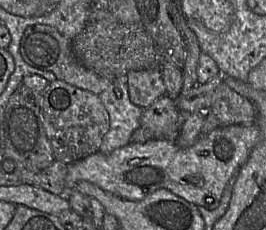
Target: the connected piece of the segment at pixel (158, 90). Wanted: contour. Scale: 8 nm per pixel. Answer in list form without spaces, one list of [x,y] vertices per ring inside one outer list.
[[[161,69],[132,70],[127,74],[130,101],[145,109],[166,94]]]

